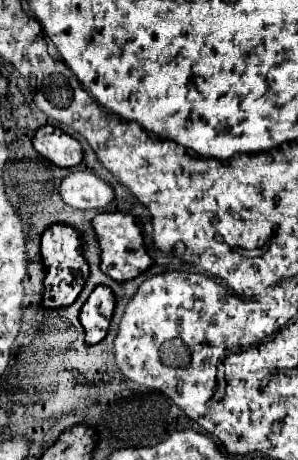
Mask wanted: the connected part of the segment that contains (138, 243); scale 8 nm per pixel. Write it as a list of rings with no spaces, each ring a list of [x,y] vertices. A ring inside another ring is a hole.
[[[100,213],[94,219],[94,229],[102,245],[102,271],[114,281],[130,281],[152,267],[152,257],[144,245],[144,231],[132,213]]]

